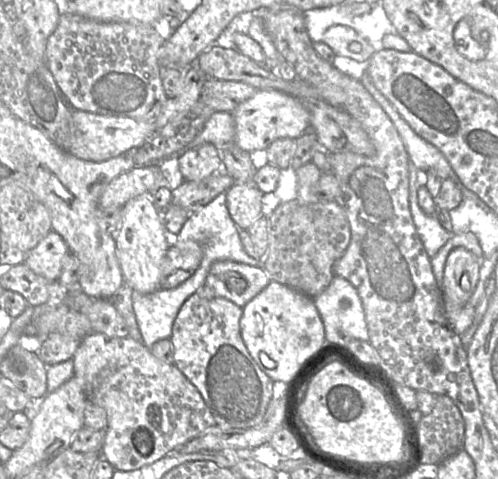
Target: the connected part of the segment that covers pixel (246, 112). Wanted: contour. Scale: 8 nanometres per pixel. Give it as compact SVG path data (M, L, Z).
M257 90L231 113L235 122L234 143L246 152L266 150L280 138L297 139L310 128L310 113L298 98L277 90Z

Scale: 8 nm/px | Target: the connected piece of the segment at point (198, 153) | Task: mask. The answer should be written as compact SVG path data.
M210 143L186 148L178 162L184 181L199 181L222 169L220 149Z

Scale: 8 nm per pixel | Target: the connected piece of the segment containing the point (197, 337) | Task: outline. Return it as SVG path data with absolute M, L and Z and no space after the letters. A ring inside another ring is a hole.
M203 286L181 306L169 338L173 347L174 365L197 388L211 411L215 425L221 428L249 429L257 426L263 420L274 393L274 381L260 369L243 342L240 333L241 316L240 306Z

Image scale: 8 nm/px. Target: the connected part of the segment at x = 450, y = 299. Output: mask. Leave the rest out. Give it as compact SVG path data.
M464 248L453 249L447 257L442 283L444 312L449 322L472 296L480 273L480 260Z

